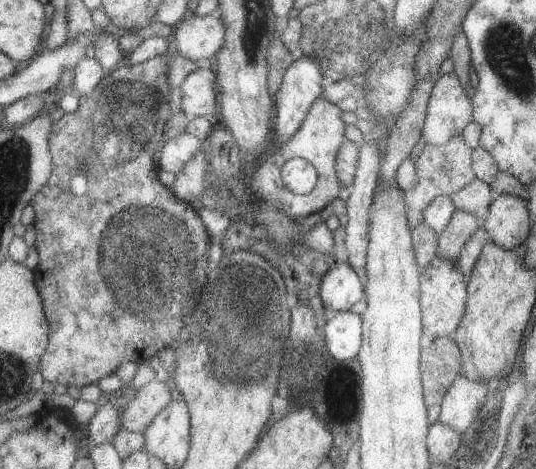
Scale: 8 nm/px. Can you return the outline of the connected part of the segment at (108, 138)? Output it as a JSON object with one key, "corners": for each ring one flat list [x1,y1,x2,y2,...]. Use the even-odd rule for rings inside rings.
{"corners":[[164,53,140,65,124,65,124,63,118,65,108,77,100,79,100,83,92,89,88,97,78,99,78,107,72,113,64,113,62,119,58,119,52,125,52,131,48,137,48,149,52,157,52,175,46,181,46,185,32,197,30,207,34,209,34,215,36,215,32,227,36,231,34,249,38,253,38,265,32,271,32,275,34,275,34,287,42,301,44,319,48,325,48,347,40,357,38,371,42,373,44,381,50,381,54,385,62,383,66,387,76,387,76,389,82,389,84,385,96,385,102,377,112,375,122,363,134,361,136,365,140,365,148,361,154,353,160,353,166,347,174,347,178,329,184,323,184,315,188,315,188,307,192,307,192,299,196,299,196,281,198,281,198,289,202,289,204,285,204,265,206,265,206,249,208,249,210,237,206,235,198,213,190,205,186,205,186,201,176,199,176,195,158,181,158,169,152,159,152,155,160,149,164,141,164,123,172,115,170,105,168,105,170,87,166,85,166,61,168,61,168,55],[74,175,84,175,88,179,86,193,80,197,70,193,68,181]]}

